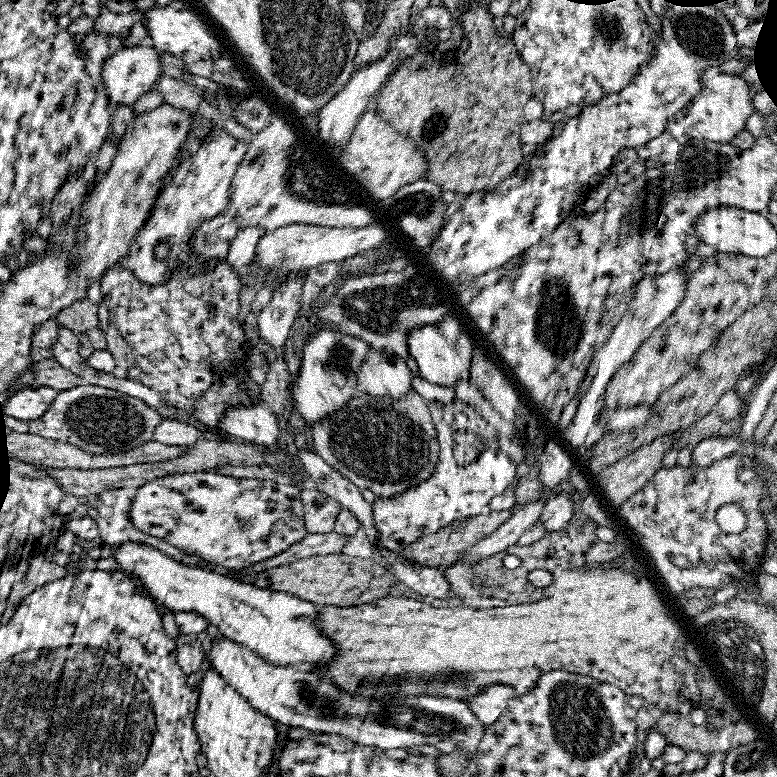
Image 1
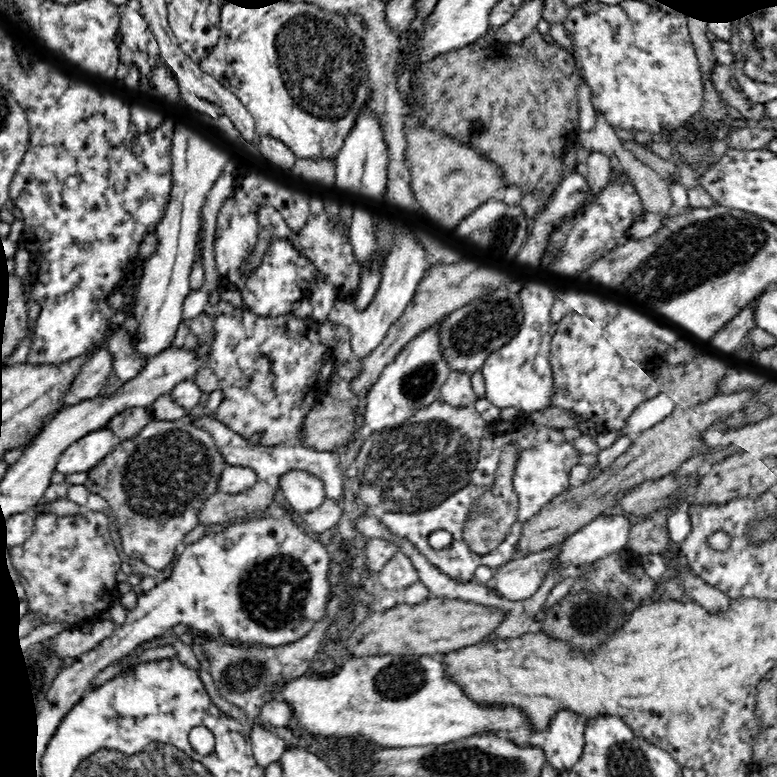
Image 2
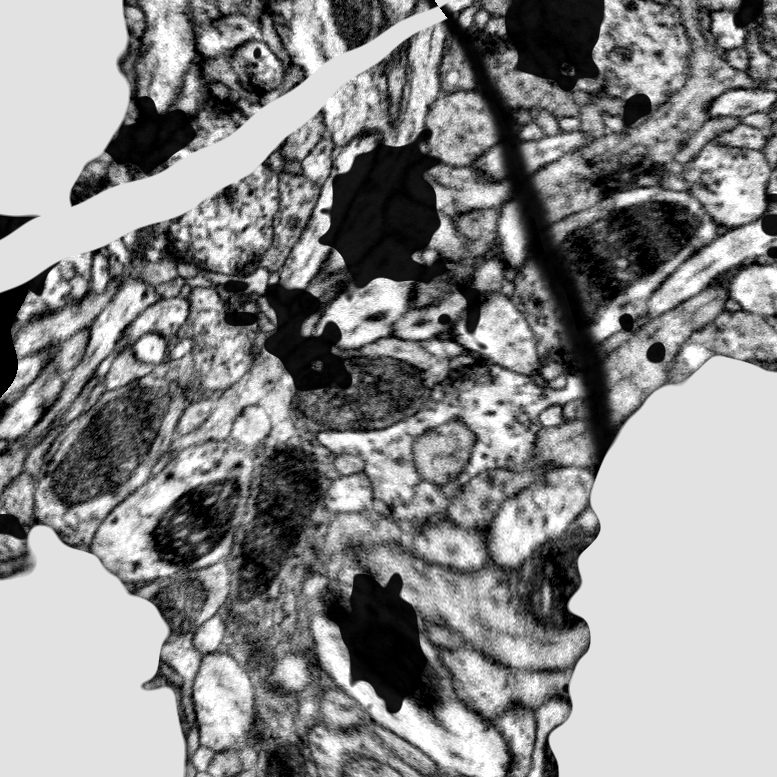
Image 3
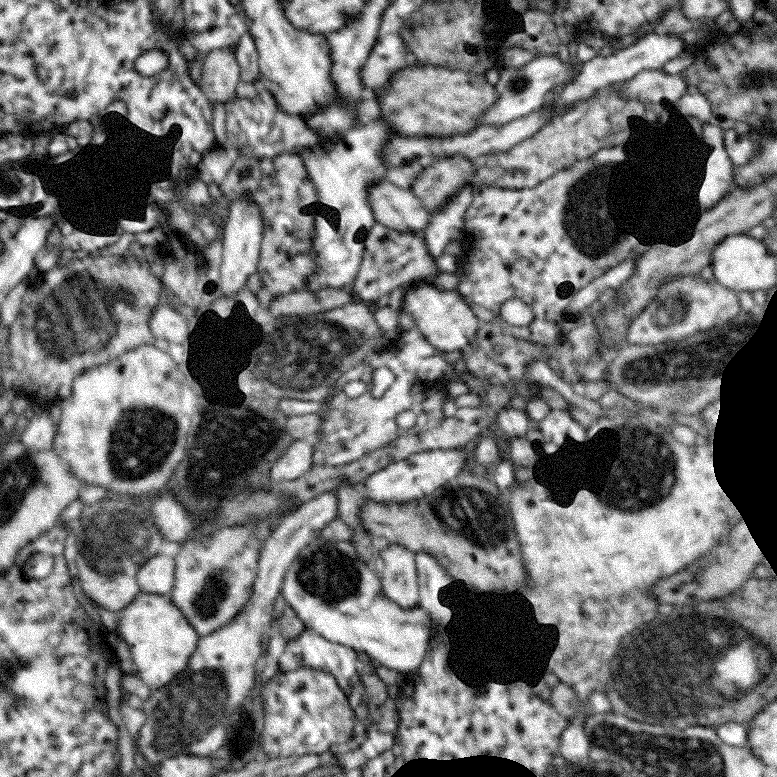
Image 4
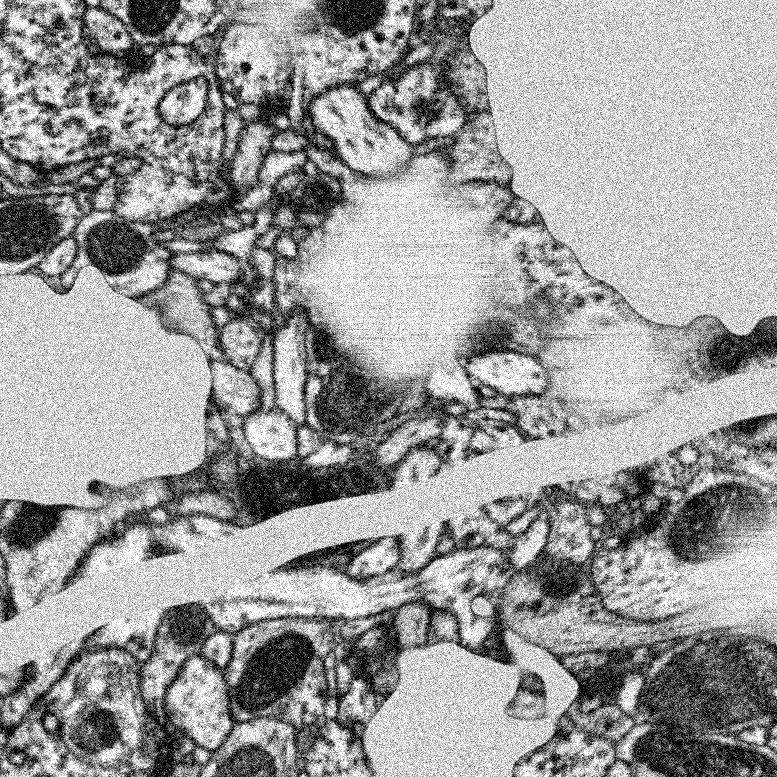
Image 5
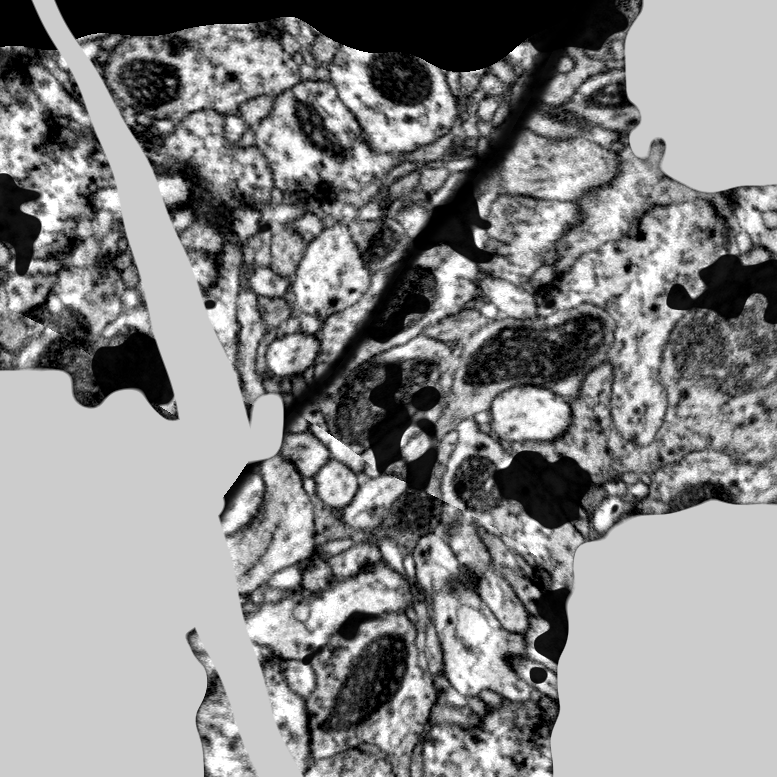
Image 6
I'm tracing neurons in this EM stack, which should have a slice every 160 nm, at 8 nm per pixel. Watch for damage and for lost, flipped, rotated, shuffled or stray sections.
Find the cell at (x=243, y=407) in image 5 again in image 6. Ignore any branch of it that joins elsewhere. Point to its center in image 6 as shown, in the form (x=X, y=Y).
(x=300, y=448)

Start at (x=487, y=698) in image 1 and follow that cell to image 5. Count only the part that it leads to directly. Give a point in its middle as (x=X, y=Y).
(x=443, y=635)

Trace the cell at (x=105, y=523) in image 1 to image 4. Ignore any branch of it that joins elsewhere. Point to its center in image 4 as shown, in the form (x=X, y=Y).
(x=76, y=312)

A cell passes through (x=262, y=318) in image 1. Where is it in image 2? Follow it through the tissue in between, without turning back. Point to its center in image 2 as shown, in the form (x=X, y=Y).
(x=405, y=263)

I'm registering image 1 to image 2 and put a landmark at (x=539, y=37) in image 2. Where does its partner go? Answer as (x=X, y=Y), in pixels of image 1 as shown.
(x=502, y=37)

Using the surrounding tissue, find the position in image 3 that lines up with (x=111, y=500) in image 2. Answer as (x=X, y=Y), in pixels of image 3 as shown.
(x=35, y=481)

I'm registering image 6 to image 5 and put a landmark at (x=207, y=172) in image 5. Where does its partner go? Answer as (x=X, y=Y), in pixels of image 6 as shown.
(x=247, y=257)

